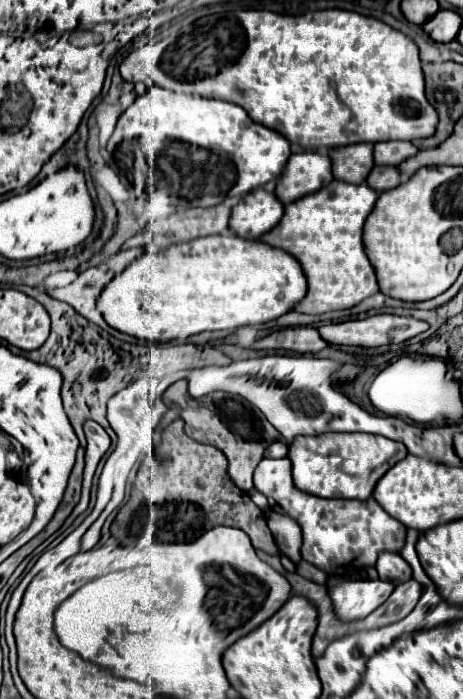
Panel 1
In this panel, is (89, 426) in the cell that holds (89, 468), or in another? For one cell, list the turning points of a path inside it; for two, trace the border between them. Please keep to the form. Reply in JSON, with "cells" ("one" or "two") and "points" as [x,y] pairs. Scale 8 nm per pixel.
{"cells":"one","points":[[91,466]]}

